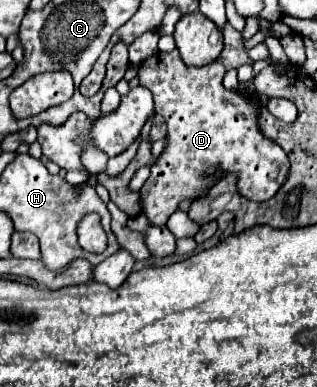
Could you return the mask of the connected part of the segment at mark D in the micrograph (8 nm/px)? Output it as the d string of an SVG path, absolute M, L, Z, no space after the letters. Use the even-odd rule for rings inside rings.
M172 50L172 54L158 52L140 64L140 84L152 92L156 114L160 114L168 126L164 138L166 148L140 190L142 212L152 225L166 225L182 201L204 198L208 188L228 174L236 174L238 192L254 202L270 200L280 188L278 174L282 174L280 178L288 174L290 162L286 152L258 130L260 102L256 102L252 94L224 88L224 74L226 68L222 62L200 68L184 66L178 50ZM208 166L216 166L216 172L210 176L204 174Z

